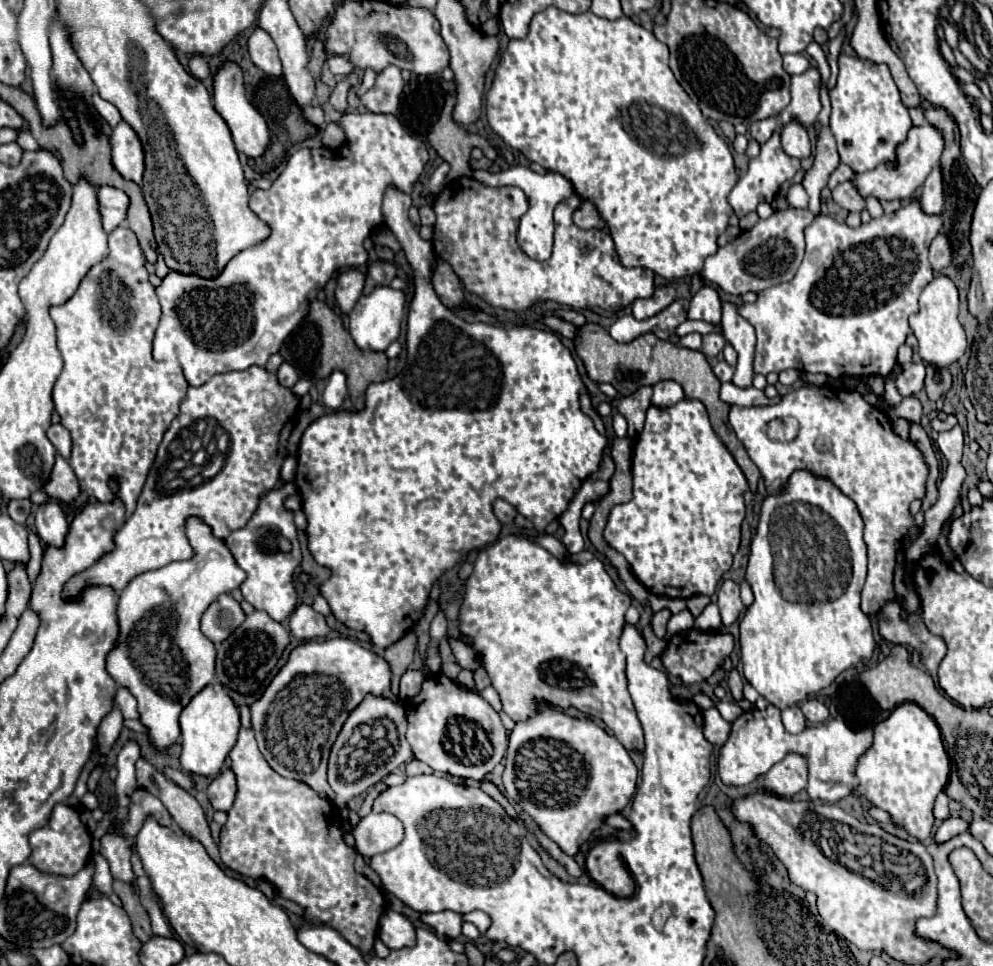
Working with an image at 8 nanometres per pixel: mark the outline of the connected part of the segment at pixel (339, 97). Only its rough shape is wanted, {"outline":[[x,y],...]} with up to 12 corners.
{"outline":[[343,80],[335,84],[329,102],[337,110],[345,112],[347,92],[351,88]]}

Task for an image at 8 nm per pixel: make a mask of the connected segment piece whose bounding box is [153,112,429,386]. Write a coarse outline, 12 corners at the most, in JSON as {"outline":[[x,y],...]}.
{"outline":[[345,112],[249,208],[271,230],[215,278],[169,270],[153,358],[189,386],[265,366],[425,142]]}

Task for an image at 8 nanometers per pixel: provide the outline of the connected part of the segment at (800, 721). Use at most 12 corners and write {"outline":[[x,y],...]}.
{"outline":[[799,706],[783,710],[785,730],[799,734],[805,728],[805,716]]}

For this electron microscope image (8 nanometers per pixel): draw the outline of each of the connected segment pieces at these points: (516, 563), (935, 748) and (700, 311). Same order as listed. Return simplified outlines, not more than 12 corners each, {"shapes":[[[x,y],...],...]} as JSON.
{"shapes":[[[509,534],[479,552],[459,634],[503,712],[543,702],[645,748],[599,558]],[[917,704],[875,726],[857,792],[929,838],[949,758]],[[711,284],[691,298],[691,320],[721,322],[721,296]]]}

